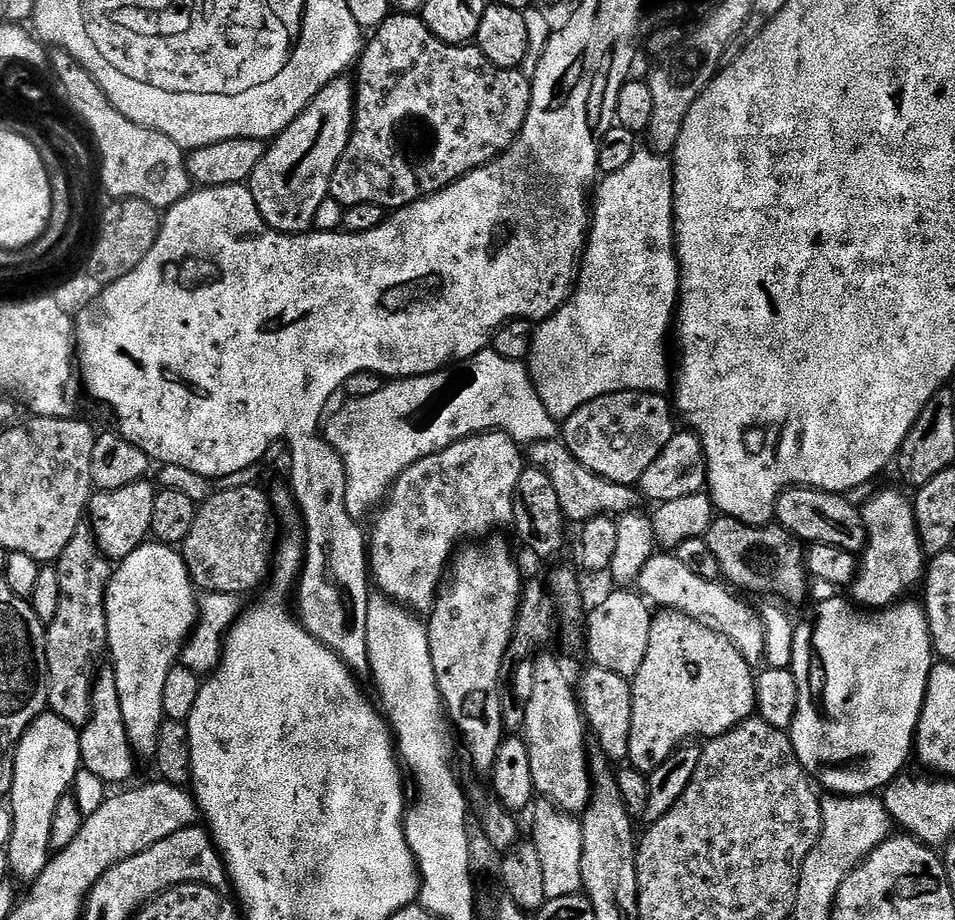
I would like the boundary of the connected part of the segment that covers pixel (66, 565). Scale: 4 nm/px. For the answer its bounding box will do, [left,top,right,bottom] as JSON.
[42,522,113,730]

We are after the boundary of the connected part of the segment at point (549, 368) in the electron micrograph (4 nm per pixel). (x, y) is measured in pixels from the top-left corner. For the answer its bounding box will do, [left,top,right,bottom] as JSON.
[526,150,680,422]

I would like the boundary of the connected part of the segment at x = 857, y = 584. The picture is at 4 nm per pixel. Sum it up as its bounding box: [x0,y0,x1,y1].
[852,488,926,610]

